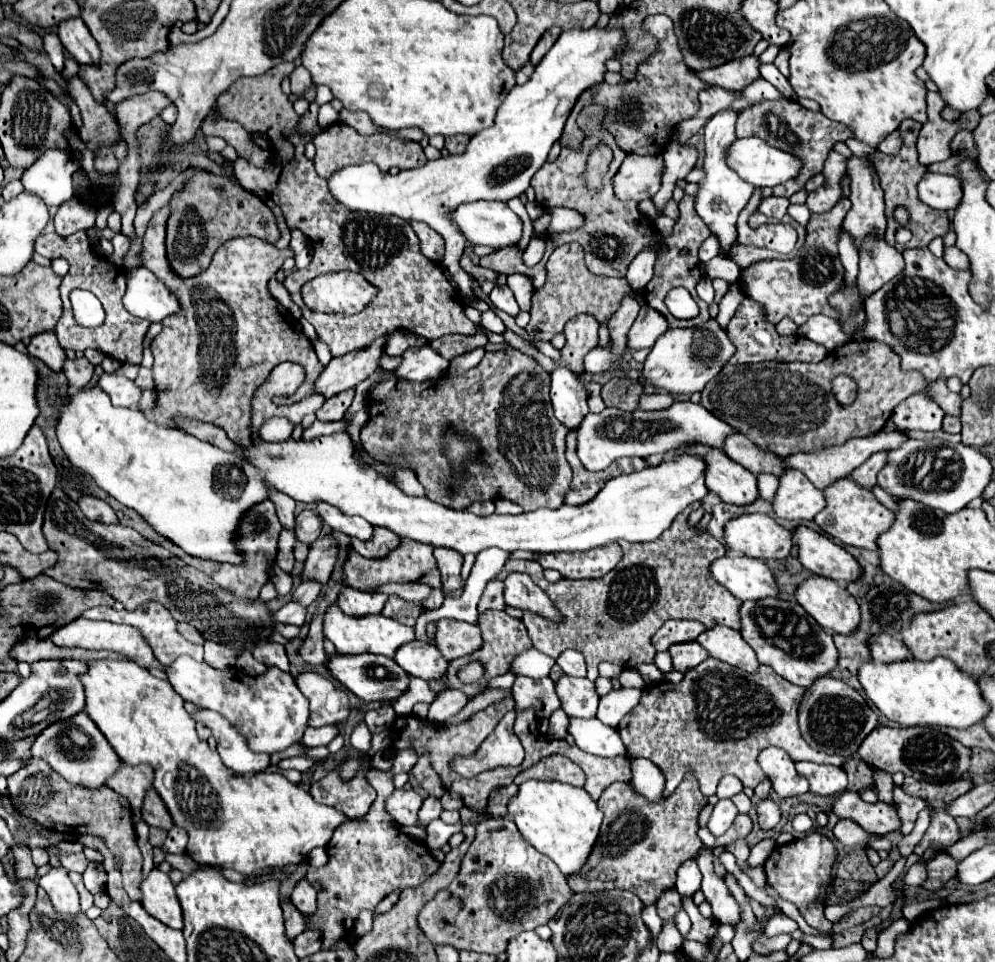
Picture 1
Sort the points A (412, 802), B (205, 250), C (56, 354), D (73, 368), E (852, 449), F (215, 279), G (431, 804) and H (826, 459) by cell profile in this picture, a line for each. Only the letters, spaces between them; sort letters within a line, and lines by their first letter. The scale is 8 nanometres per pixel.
A
B
C
D
E H
F
G

